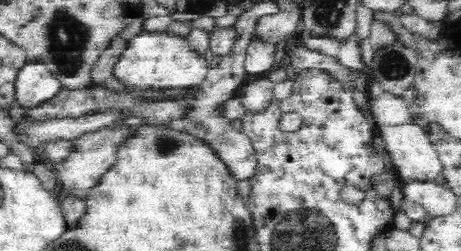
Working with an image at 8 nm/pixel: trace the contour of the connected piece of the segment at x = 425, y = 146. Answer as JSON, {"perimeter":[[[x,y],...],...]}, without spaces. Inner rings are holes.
{"perimeter":[[[414,121],[400,125],[382,125],[377,127],[377,135],[384,153],[393,165],[395,178],[406,184],[409,182],[436,182],[442,180],[442,161],[436,152],[428,134]]]}

